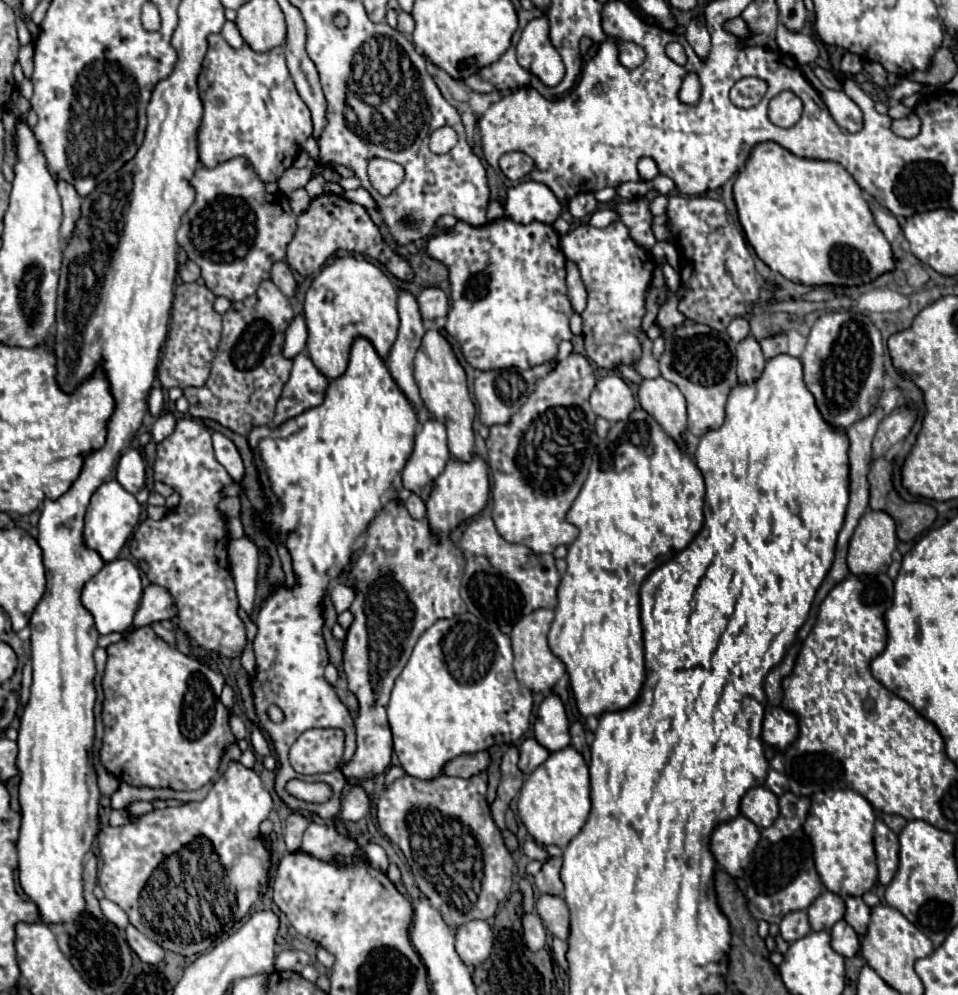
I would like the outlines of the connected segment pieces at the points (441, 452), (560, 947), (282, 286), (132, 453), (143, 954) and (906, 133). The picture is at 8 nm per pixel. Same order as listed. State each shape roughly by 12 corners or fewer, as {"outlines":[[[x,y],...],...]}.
{"outlines":[[[429,418],[403,468],[403,486],[427,500],[449,450],[445,424]],[[553,938],[551,944],[553,958],[565,972],[567,964],[567,942]],[[287,262],[271,268],[271,282],[285,294],[295,294],[295,278]],[[127,450],[117,466],[117,482],[131,494],[145,488],[145,462]],[[133,924],[125,928],[129,946],[143,962],[153,964],[165,950],[145,938]],[[911,112],[893,120],[893,132],[915,138],[921,132],[921,118]]]}

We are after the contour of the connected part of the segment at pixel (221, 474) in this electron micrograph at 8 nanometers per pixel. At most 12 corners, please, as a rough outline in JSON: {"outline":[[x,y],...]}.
{"outline":[[181,418],[155,480],[181,496],[129,544],[173,596],[191,648],[247,644],[217,506],[233,484]]}

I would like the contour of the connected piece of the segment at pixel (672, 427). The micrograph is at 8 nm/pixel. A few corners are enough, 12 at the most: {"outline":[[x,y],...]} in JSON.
{"outline":[[663,376],[641,380],[637,398],[681,444],[685,396]]}

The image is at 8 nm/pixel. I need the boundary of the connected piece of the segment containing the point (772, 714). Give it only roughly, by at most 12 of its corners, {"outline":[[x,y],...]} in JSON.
{"outline":[[767,706],[761,738],[785,752],[797,740],[797,718]]}

